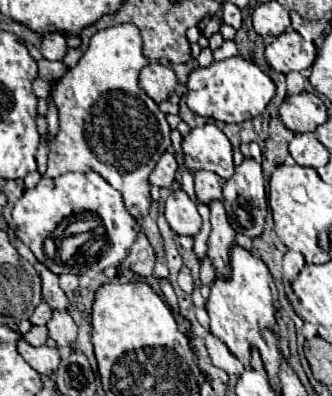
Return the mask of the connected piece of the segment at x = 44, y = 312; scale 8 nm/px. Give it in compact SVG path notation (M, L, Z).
M41 302L41 304L35 308L35 312L33 312L33 316L31 316L29 320L31 320L31 324L35 324L35 326L43 326L43 324L49 322L49 318L51 318L51 308L49 308L45 302Z

